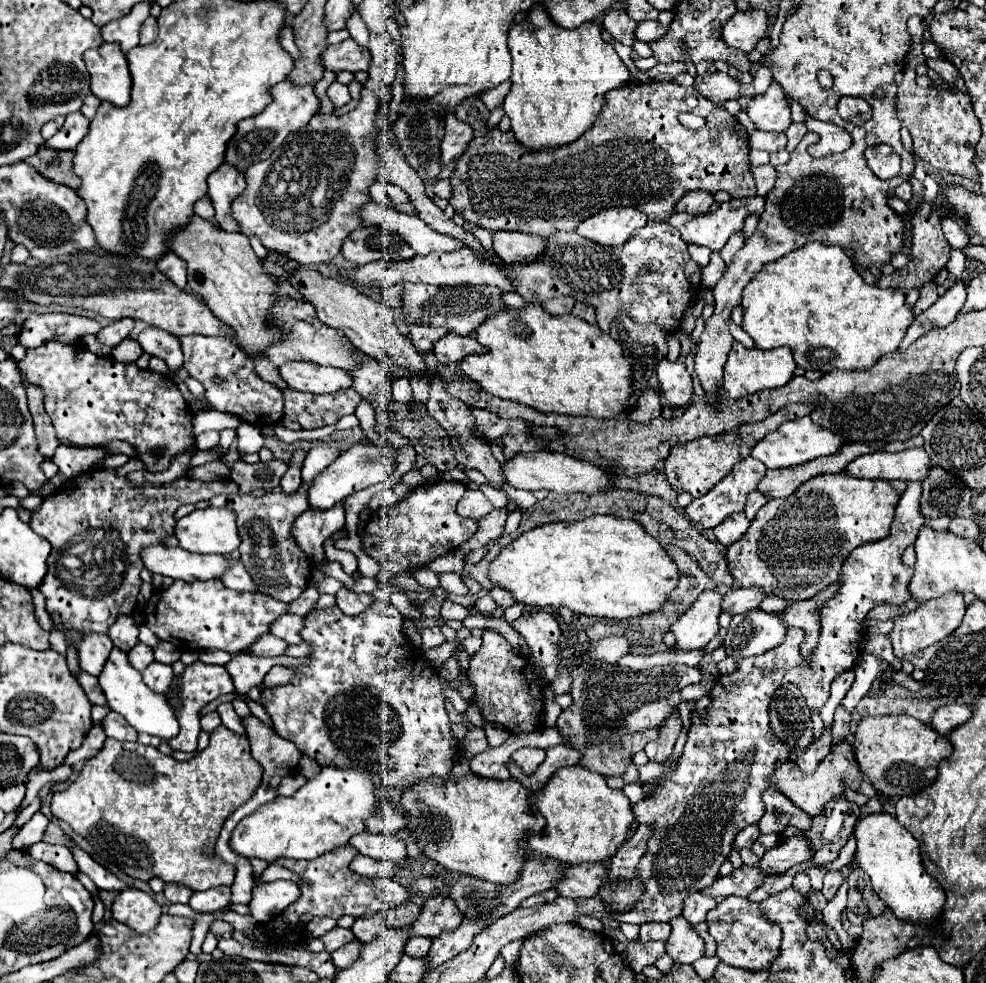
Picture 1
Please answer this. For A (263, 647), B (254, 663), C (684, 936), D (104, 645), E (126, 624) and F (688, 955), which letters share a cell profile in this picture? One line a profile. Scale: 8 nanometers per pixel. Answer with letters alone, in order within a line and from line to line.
A
B
C F
D
E

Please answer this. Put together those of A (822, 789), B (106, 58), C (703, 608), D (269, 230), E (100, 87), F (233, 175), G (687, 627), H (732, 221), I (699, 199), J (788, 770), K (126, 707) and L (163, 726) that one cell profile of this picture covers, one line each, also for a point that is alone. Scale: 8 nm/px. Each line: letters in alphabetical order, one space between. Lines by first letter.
A J
B E
C G
D
F
H
I
K L

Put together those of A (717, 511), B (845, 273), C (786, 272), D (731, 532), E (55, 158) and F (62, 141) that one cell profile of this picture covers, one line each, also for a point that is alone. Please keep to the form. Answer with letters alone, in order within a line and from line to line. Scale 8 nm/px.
A
B C
D
E
F

